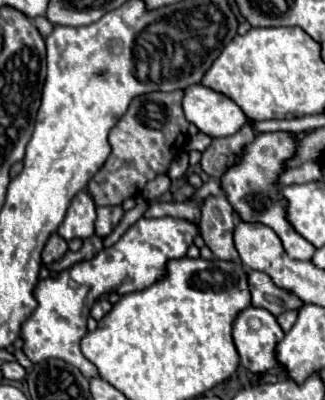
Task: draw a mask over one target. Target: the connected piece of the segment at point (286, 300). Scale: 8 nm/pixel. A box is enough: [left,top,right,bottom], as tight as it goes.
[249,270,303,316]

